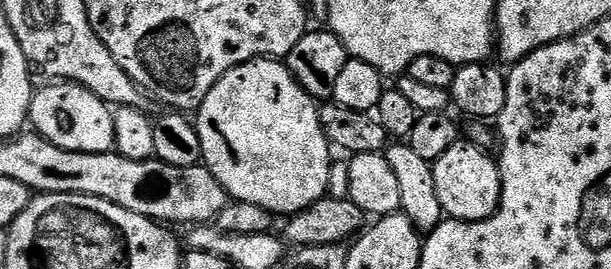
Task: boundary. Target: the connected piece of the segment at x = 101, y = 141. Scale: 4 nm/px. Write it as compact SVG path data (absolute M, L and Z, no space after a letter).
M56 81L48 86L52 87L44 87L41 91L39 88L32 96L30 123L36 134L67 151L109 154L116 145L113 108L77 83Z

